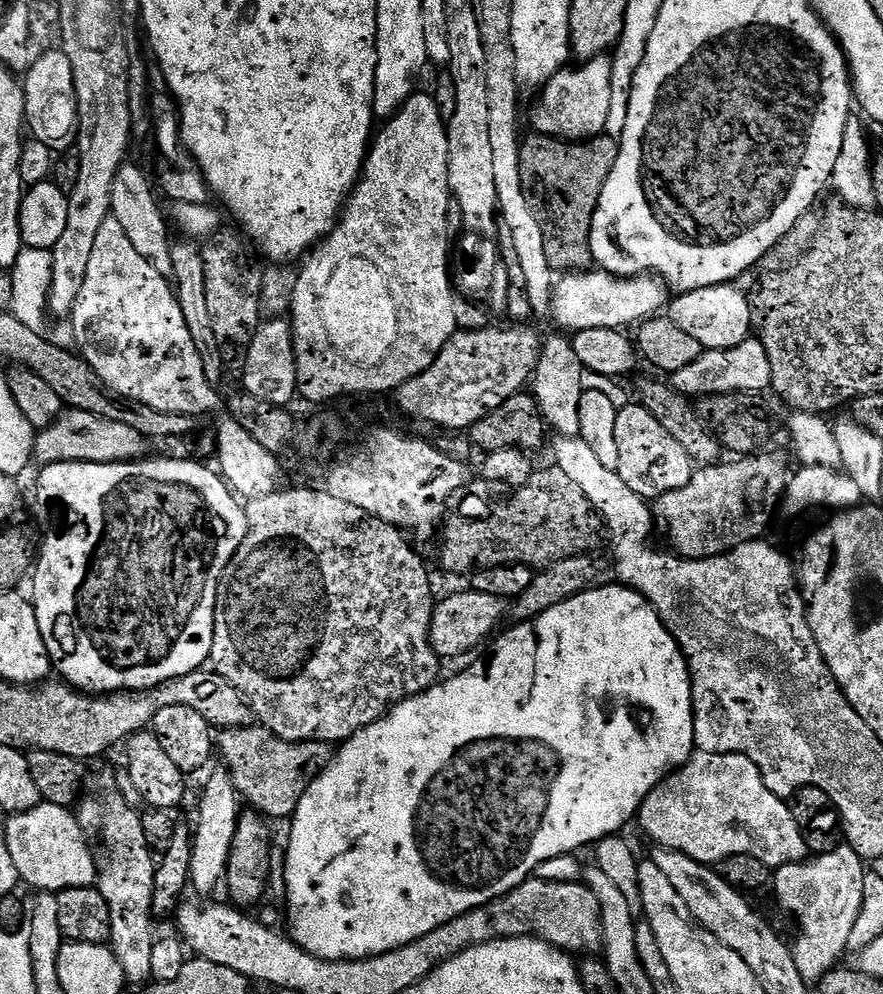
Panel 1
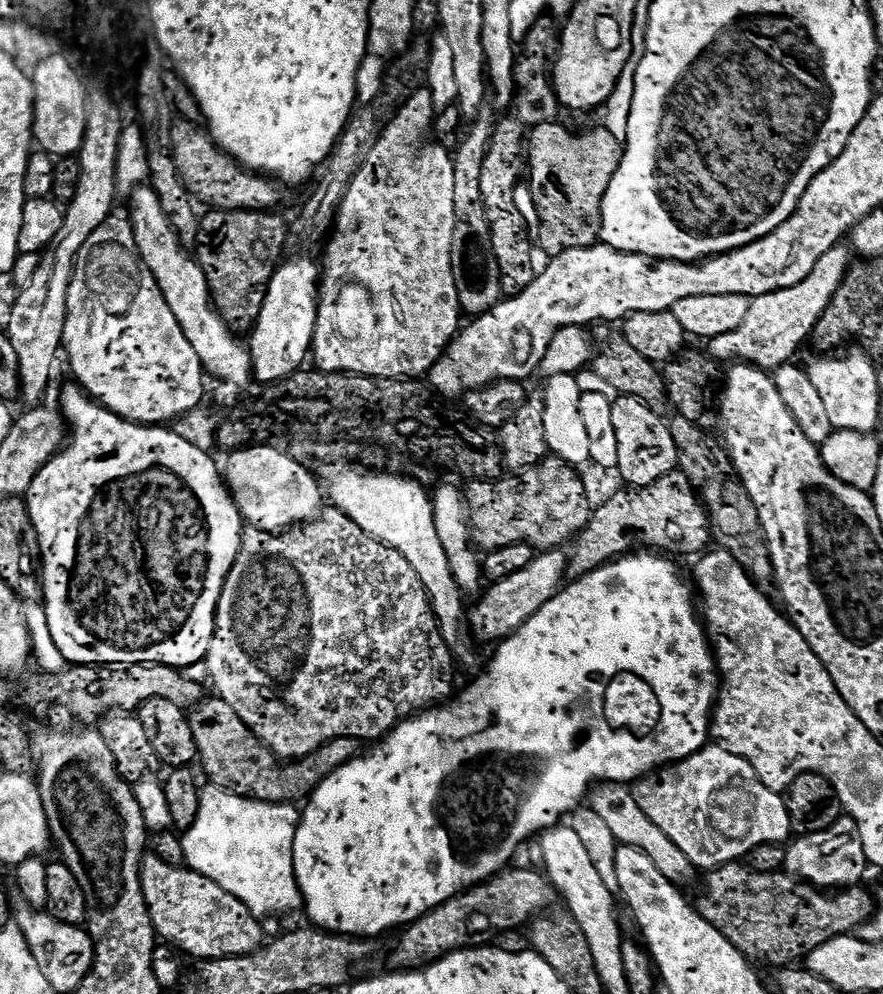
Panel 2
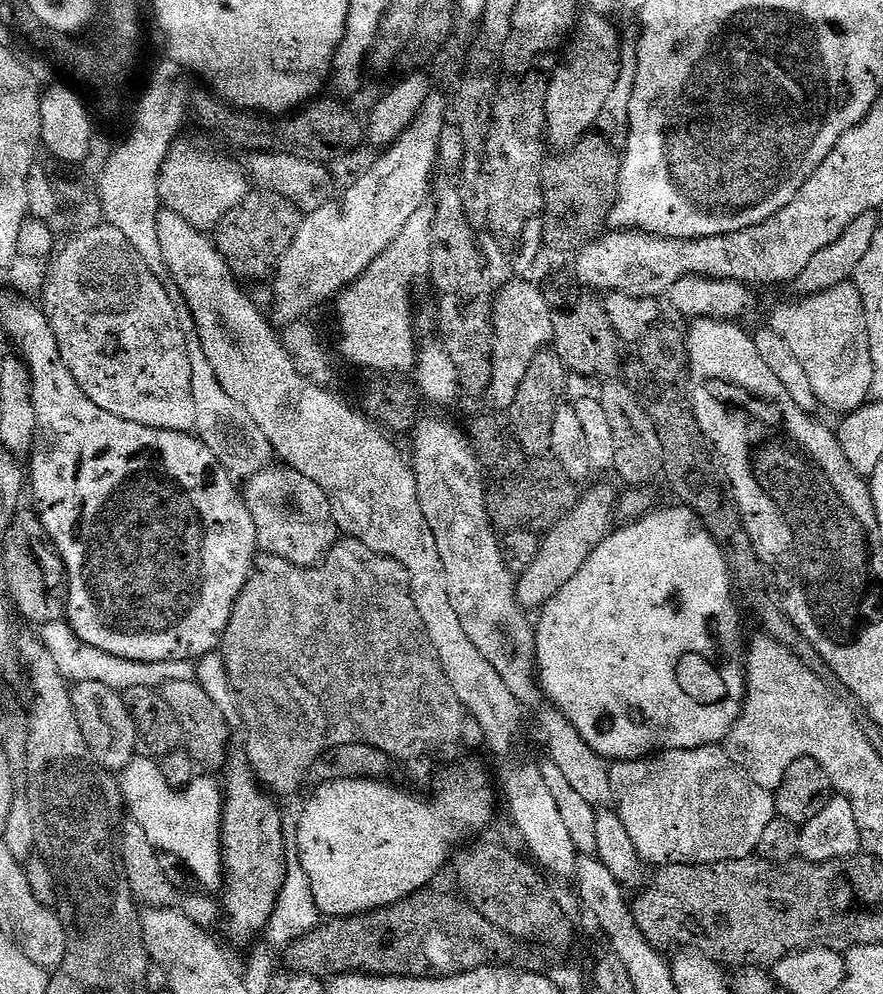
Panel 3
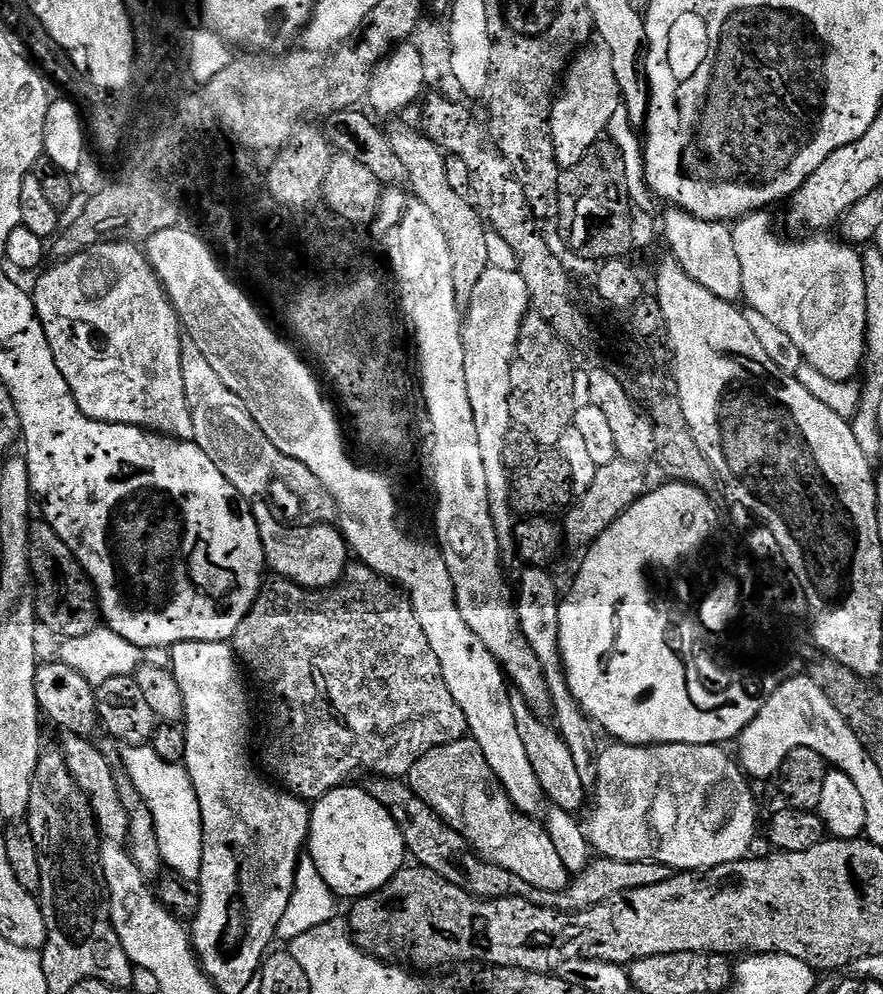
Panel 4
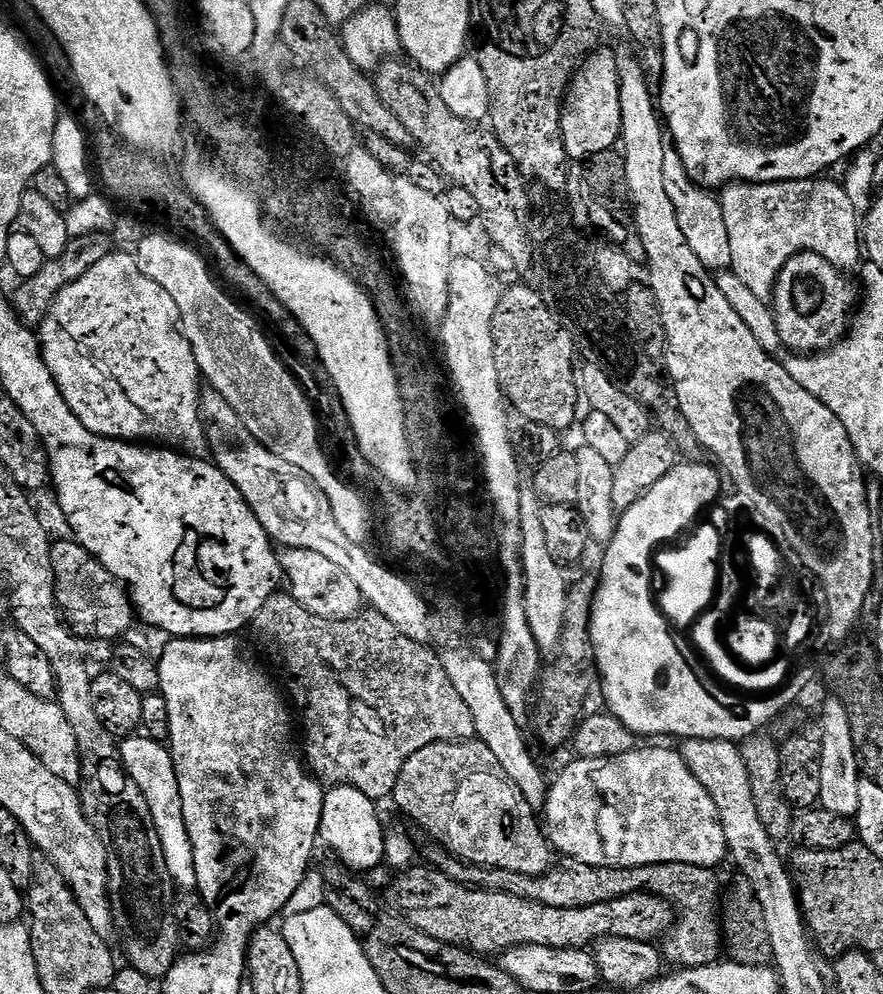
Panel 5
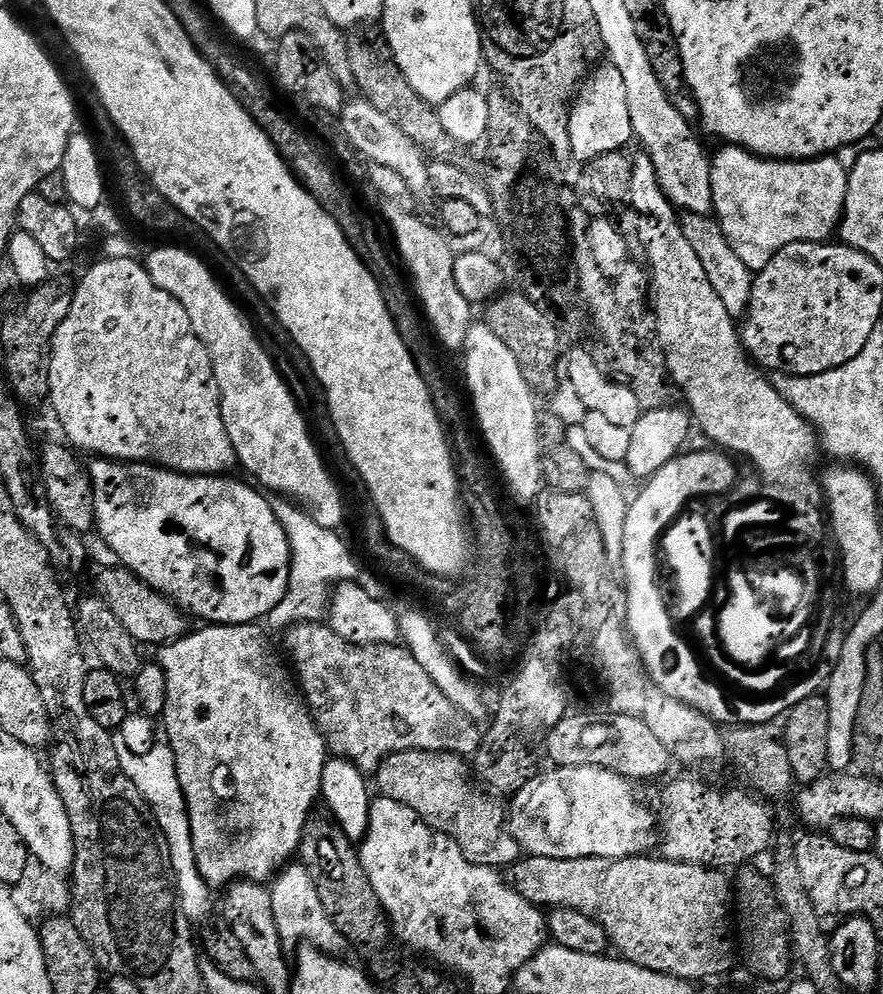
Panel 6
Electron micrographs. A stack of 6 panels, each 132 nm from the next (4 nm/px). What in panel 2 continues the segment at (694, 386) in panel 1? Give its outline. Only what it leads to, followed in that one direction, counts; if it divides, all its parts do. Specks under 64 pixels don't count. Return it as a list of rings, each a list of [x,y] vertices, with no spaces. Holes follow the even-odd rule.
[[[844,242],[835,244],[830,251],[822,254],[822,258],[818,258],[818,266],[814,266],[814,270],[810,270],[810,274],[806,274],[806,278],[798,282],[797,286],[753,297],[742,325],[728,334],[707,341],[707,355],[717,362],[739,360],[755,364],[767,372],[789,363],[805,338],[809,339],[813,335],[817,322],[830,306],[838,286],[844,281],[844,275],[853,263],[853,249]]]

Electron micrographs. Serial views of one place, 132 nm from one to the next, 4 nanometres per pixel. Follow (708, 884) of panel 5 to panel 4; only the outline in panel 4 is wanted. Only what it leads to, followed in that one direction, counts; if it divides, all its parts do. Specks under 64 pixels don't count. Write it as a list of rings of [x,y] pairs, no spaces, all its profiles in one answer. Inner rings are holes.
[[[372,778],[366,784],[366,790],[394,818],[398,830],[404,839],[404,847],[407,855],[412,856],[421,868],[434,870],[446,882],[454,882],[462,890],[466,890],[471,896],[479,896],[486,900],[501,900],[507,896],[526,898],[535,904],[541,904],[547,908],[557,908],[560,912],[578,912],[583,907],[597,905],[598,902],[621,893],[622,890],[641,888],[642,886],[654,886],[654,882],[662,882],[673,876],[673,869],[662,863],[652,861],[622,862],[618,859],[606,859],[599,857],[593,859],[587,866],[585,873],[577,875],[564,891],[547,893],[546,890],[535,889],[530,883],[515,877],[509,870],[504,870],[498,865],[486,861],[468,844],[462,834],[454,831],[443,821],[434,809],[418,798],[411,787],[400,778]]]

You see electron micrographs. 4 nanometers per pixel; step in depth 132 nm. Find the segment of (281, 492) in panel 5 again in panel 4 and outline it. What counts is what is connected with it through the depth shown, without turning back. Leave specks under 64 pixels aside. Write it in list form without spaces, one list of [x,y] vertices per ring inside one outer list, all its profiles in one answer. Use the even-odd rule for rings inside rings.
[[[187,334],[181,337],[180,349],[183,390],[186,391],[187,405],[190,406],[191,421],[194,425],[193,443],[196,443],[206,454],[206,458],[221,471],[222,476],[247,500],[265,497],[262,495],[267,492],[268,484],[282,482],[304,502],[311,523],[335,523],[339,517],[339,508],[326,486],[323,486],[302,462],[282,454],[270,442],[270,438],[266,437],[262,428],[246,410],[245,403],[225,386],[206,356]]]

